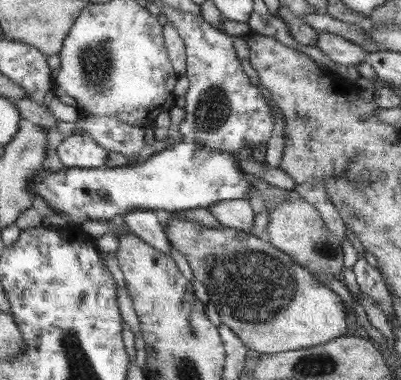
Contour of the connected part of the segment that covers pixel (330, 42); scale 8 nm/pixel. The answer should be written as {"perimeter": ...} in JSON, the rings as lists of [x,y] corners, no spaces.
{"perimeter":[[[320,33],[317,48],[334,63],[345,66],[360,65],[369,55],[362,46],[331,33]]]}

